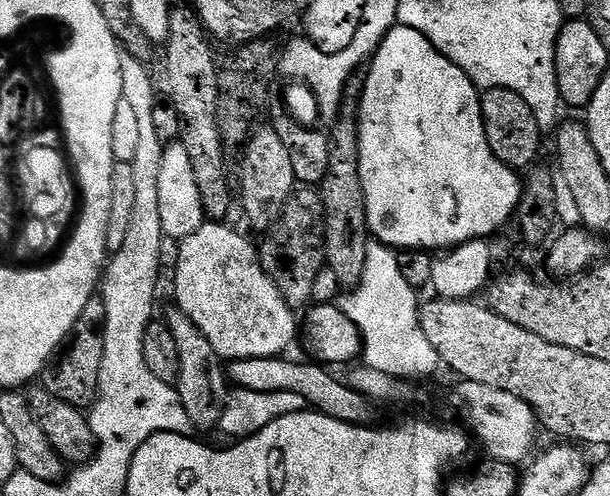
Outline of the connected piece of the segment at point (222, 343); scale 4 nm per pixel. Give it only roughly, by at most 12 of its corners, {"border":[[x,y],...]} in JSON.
{"border":[[225,222],[180,241],[176,307],[222,361],[280,357],[298,317]]}

